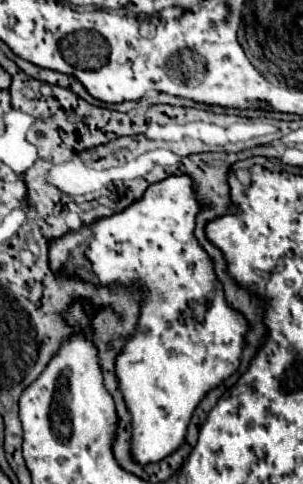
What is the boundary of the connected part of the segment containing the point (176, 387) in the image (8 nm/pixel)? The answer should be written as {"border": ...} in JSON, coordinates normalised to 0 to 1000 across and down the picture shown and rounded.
{"border":[[[558,362],[538,374],[498,378],[485,386],[485,395],[472,399],[472,407],[452,411],[446,419],[432,419],[419,432],[406,432],[406,436],[393,436],[380,444],[360,444],[353,452],[327,452],[327,461],[314,461],[307,473],[294,477],[300,481],[294,502],[281,502],[281,510],[274,510],[281,514],[281,531],[300,539],[300,556],[320,568],[320,593],[360,593],[360,589],[386,585],[386,589],[406,589],[406,593],[459,593],[459,597],[472,597],[465,647],[459,647],[459,663],[452,663],[446,688],[413,705],[413,713],[399,717],[393,733],[380,738],[386,795],[393,795],[393,808],[399,808],[406,829],[419,837],[419,849],[432,857],[432,882],[439,882],[439,895],[432,895],[432,944],[459,961],[525,957],[545,944],[558,944],[564,936],[578,936],[611,915],[624,870],[630,870],[644,845],[657,841],[657,833],[677,824],[677,816],[696,804],[710,804],[723,791],[736,791],[749,779],[762,779],[789,762],[795,725],[809,717],[809,692],[822,684],[822,667],[802,655],[802,647],[789,647],[789,643],[776,643],[776,638],[762,638],[749,630],[749,618],[743,618],[743,605],[736,605],[736,589],[729,589],[729,581],[716,576],[716,568],[703,560],[703,539],[677,523],[677,514],[657,506],[657,498],[644,490],[644,448],[650,448],[650,440],[663,432],[670,432],[670,424],[644,407],[637,370],[624,362]]]}

